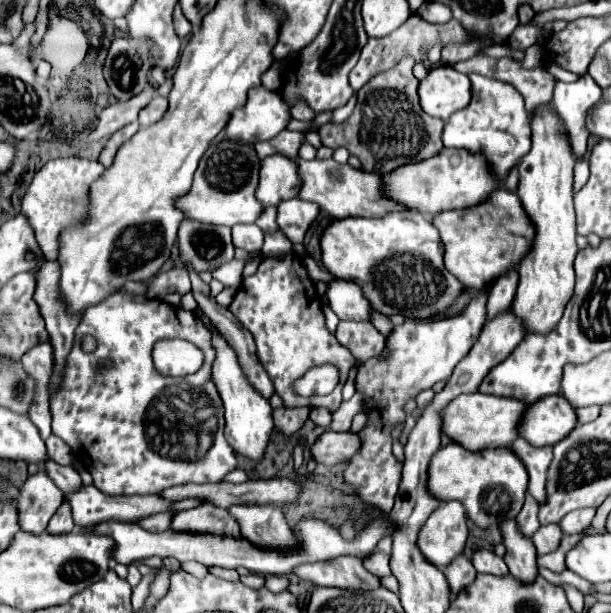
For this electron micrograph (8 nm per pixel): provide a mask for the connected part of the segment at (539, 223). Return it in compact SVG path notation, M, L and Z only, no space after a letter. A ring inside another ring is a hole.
M550 106L538 108L532 116L532 148L518 166L518 198L522 200L522 206L534 224L534 248L530 248L530 256L518 264L520 284L512 308L514 314L526 324L528 332L550 332L562 318L562 312L574 292L575 272L572 262L578 246L572 206L572 168L574 156L566 136L562 134L562 124L556 112Z

